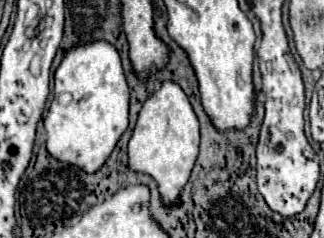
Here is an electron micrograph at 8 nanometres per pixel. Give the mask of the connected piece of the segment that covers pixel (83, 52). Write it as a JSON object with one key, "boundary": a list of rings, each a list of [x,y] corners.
{"boundary":[[[106,40],[74,46],[56,68],[54,82],[54,100],[44,120],[48,152],[56,160],[78,166],[84,172],[96,172],[128,128],[128,84],[120,54]]]}

